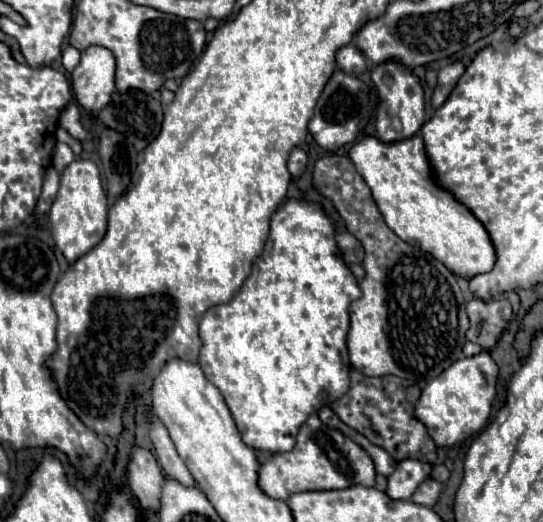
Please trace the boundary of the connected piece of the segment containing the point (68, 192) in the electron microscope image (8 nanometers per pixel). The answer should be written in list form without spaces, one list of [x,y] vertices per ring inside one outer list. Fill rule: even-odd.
[[[75,159],[61,173],[61,185],[49,211],[53,239],[65,259],[73,263],[77,257],[95,247],[107,229],[107,195],[101,185],[101,175],[91,159]]]

